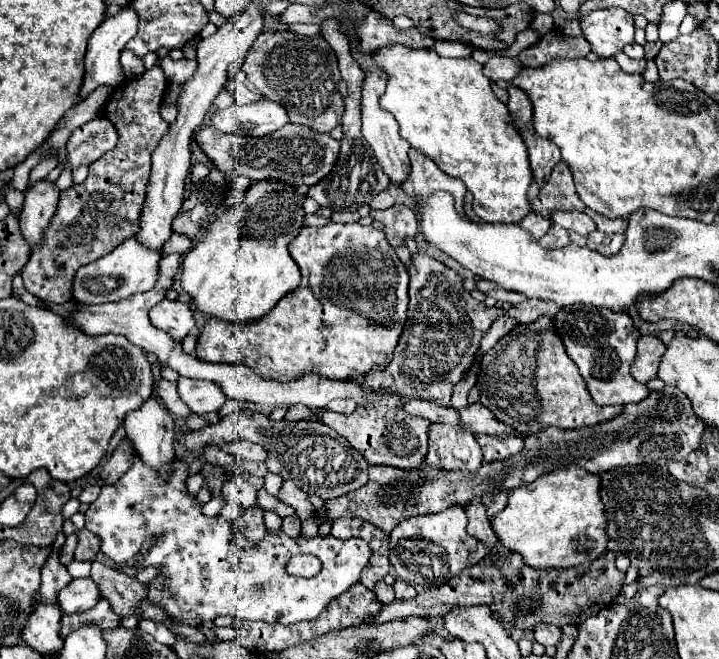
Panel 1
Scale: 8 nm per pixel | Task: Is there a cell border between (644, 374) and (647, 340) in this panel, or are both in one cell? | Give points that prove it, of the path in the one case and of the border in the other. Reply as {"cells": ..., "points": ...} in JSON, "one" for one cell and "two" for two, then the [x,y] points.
{"cells":"one","points":[[646,357]]}

